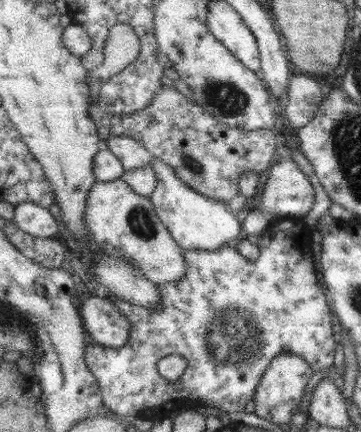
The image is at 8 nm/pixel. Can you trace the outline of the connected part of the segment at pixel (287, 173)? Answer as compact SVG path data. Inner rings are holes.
M283 151L278 155L277 159L273 161L269 168L269 178L265 181L265 187L263 187L263 191L259 193L259 206L255 206L255 208L261 208L262 210L267 211L267 213L271 213L273 215L273 221L279 221L281 219L287 217L296 217L302 218L304 217L312 208L314 203L314 191L311 186L311 182L309 182L309 178L301 172L297 163L291 159L287 153L283 153Z

